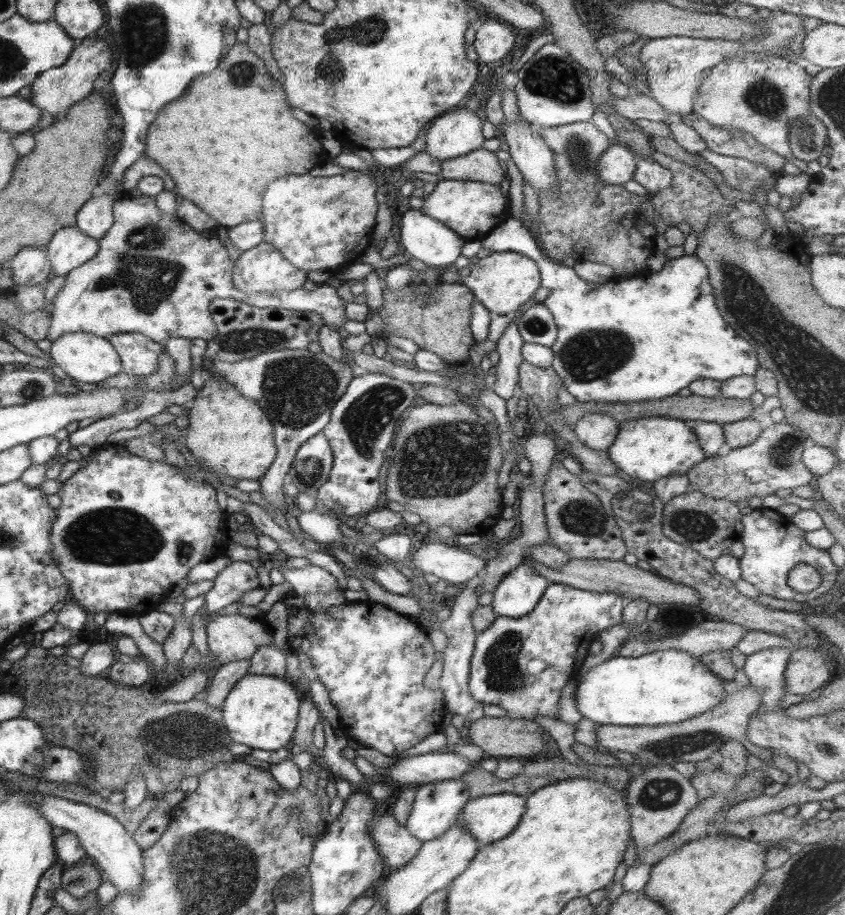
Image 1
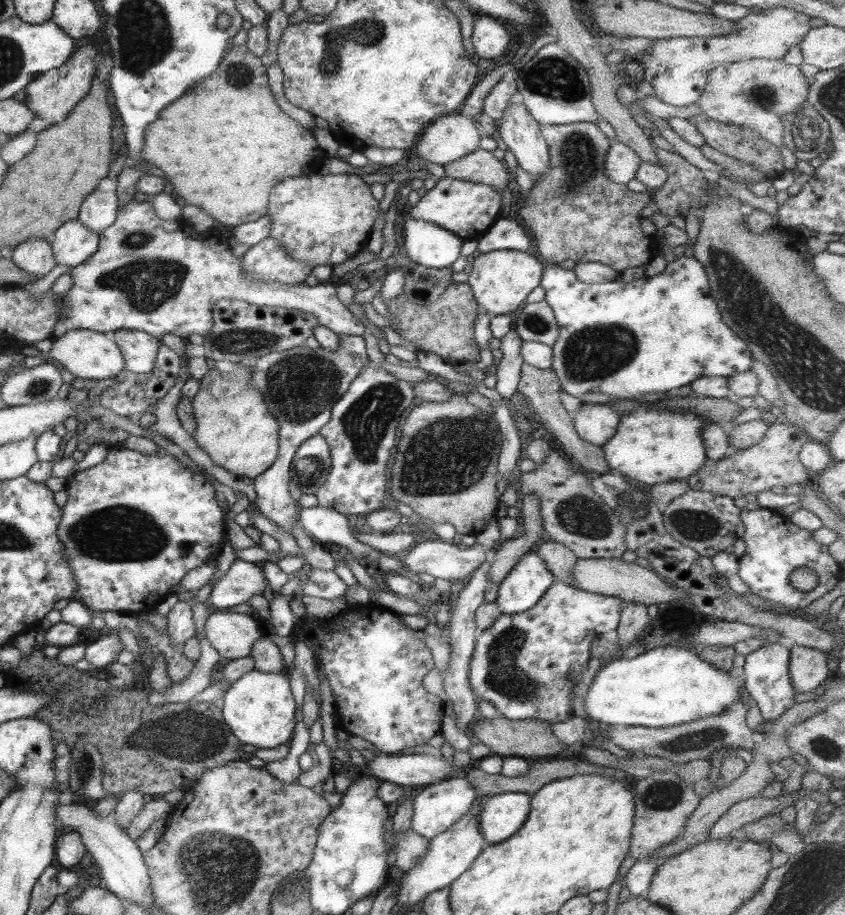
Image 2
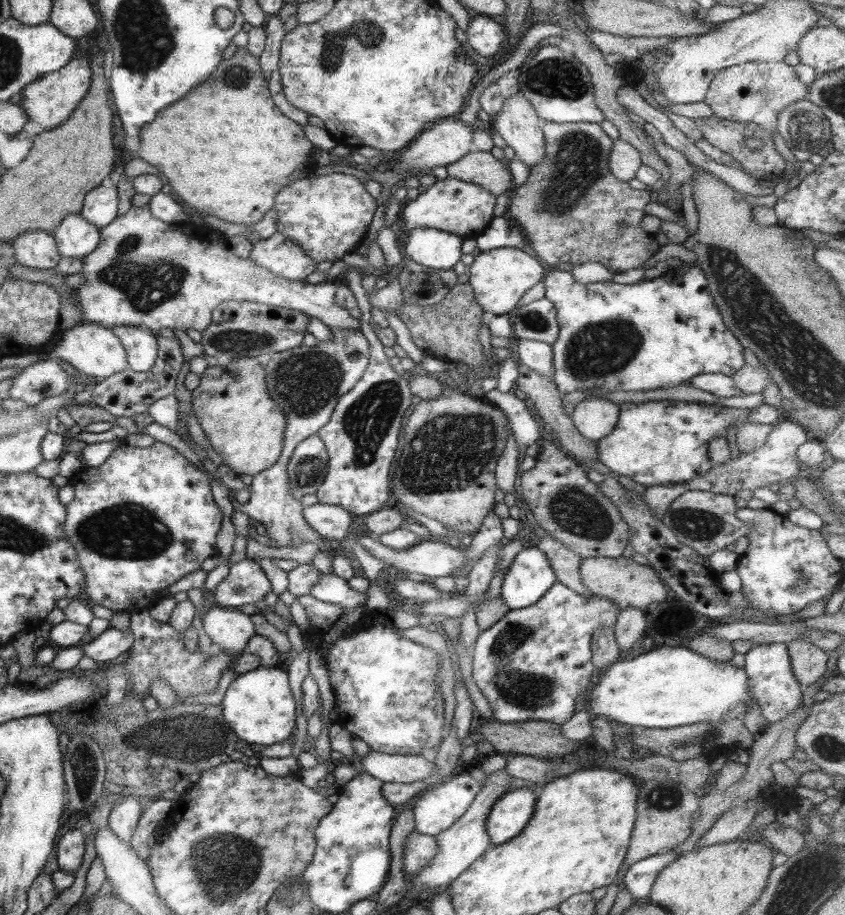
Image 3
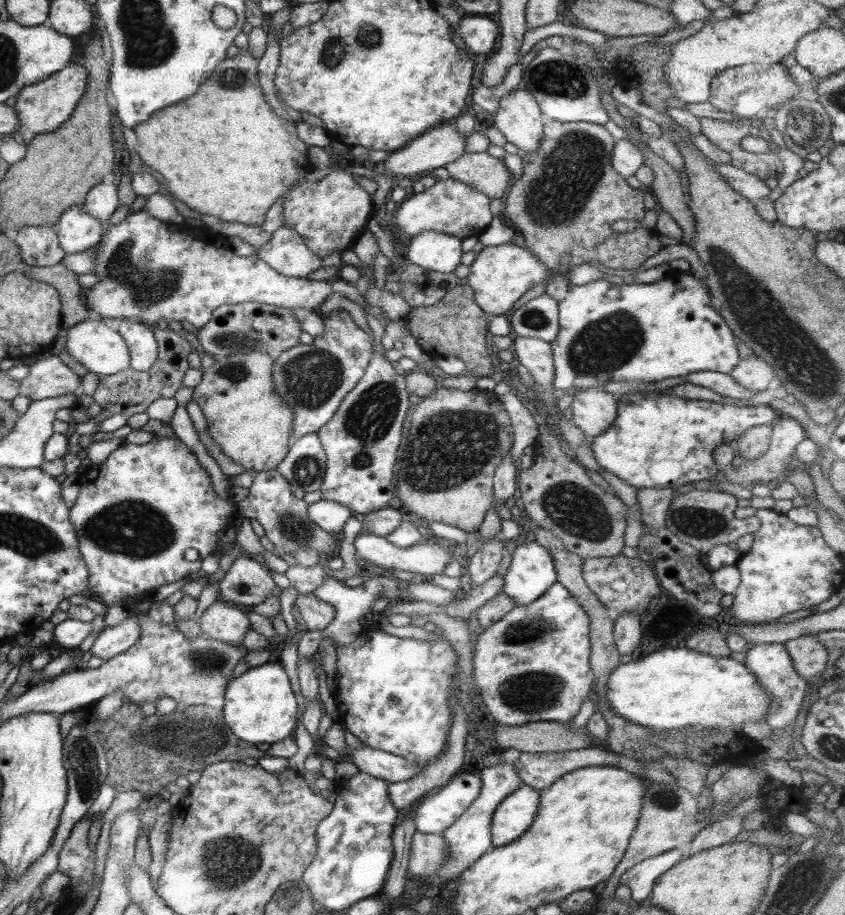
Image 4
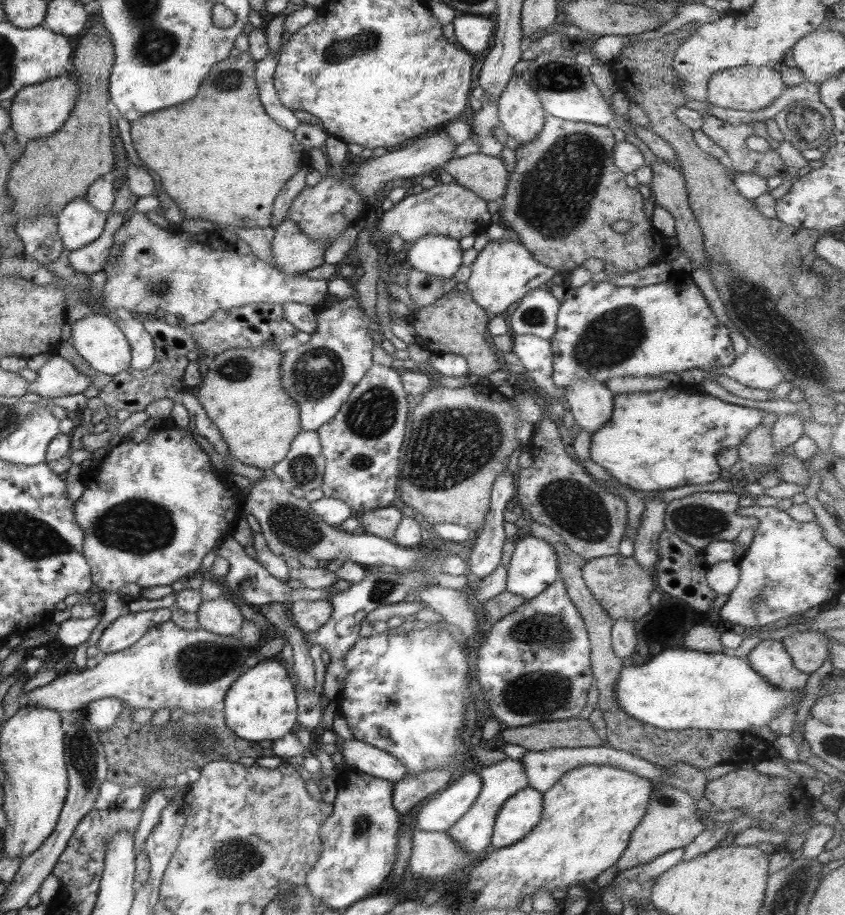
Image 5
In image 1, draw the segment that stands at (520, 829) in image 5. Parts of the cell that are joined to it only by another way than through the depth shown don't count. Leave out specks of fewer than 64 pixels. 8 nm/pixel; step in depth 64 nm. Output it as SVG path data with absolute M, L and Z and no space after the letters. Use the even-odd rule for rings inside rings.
M513 793L470 798L462 807L457 822L478 845L497 842L515 829L524 812L526 798Z

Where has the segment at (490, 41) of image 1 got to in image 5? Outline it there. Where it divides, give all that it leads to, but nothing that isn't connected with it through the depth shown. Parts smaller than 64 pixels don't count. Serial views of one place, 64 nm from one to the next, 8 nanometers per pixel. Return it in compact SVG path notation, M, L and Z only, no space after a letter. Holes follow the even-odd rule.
M456 14L450 24L453 28L453 34L456 41L470 54L475 52L483 52L485 48L490 48L487 45L489 36L493 34L493 24L485 16L480 15L461 15Z

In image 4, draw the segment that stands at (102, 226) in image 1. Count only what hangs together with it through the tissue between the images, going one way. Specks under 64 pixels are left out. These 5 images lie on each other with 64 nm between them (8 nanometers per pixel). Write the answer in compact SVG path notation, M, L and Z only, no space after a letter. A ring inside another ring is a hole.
M113 183L95 184L88 189L82 206L89 216L93 216L95 220L106 225L109 216L117 208L117 186Z

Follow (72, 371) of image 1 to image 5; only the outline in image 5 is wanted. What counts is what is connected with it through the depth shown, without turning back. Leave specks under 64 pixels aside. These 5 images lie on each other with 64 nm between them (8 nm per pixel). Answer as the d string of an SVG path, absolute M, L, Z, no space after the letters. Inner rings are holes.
M89 314L70 324L71 333L68 341L75 352L95 371L114 376L130 366L130 346L113 322L115 317L105 314Z

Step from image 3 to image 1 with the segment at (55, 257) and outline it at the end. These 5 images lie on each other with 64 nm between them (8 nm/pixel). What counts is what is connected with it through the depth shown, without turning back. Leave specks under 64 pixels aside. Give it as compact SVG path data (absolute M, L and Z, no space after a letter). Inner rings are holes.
M25 246L13 254L7 262L11 270L11 282L17 286L41 286L51 270L47 252L43 246Z

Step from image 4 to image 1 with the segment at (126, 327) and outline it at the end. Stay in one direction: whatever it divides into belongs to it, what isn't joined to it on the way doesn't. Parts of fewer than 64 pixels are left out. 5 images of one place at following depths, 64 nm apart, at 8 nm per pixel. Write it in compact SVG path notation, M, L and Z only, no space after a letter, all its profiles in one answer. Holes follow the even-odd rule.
M138 333L113 334L106 338L118 355L121 371L132 377L146 377L158 368L162 345Z

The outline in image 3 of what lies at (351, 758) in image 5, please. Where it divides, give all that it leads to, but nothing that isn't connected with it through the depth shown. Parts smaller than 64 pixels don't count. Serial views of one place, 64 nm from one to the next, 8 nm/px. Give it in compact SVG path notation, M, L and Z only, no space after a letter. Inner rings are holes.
M369 750L366 755L361 756L361 766L362 772L381 782L401 784L425 780L435 770L435 765L421 754L385 754L375 750Z

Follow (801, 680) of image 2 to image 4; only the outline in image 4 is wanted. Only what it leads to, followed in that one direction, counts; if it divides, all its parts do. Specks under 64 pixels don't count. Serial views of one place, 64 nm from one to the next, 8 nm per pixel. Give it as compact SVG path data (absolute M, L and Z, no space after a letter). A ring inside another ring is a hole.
M807 634L784 642L795 672L806 681L825 668L828 650L817 640L817 636Z

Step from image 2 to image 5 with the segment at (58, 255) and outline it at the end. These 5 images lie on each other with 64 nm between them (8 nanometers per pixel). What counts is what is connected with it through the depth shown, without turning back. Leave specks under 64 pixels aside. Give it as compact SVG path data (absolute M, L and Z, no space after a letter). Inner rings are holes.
M83 196L67 202L55 218L62 248L72 251L97 240L107 220L107 214L97 212Z

